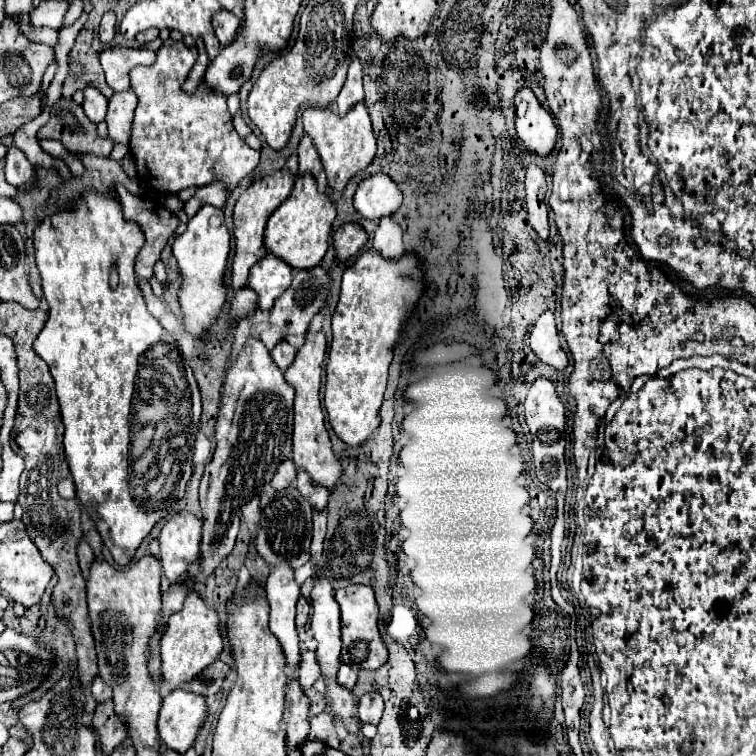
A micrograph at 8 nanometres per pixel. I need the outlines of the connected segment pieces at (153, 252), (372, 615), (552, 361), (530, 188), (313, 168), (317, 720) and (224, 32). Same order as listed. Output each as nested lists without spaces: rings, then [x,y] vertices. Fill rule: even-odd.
[[[115,185],[115,191],[121,199],[121,211],[127,221],[135,221],[143,235],[145,243],[139,249],[137,261],[135,261],[135,273],[137,277],[151,279],[153,265],[159,261],[159,253],[165,247],[167,239],[175,233],[179,219],[175,213],[163,207],[163,203],[145,199],[141,195],[131,195],[123,185]]]
[[[347,585],[335,591],[335,599],[341,605],[341,663],[353,669],[379,669],[381,665],[385,665],[389,651],[379,635],[379,605],[375,601],[373,589],[367,585]]]
[[[551,311],[543,313],[533,331],[531,331],[531,351],[545,363],[555,369],[565,369],[569,359],[567,353],[561,349],[559,333],[555,327],[555,315]]]
[[[531,163],[527,167],[527,175],[525,175],[525,207],[527,207],[527,215],[529,215],[529,225],[537,231],[537,235],[543,241],[549,239],[545,193],[547,193],[545,173],[539,165]]]
[[[303,135],[297,155],[299,155],[299,175],[311,173],[317,179],[321,173],[321,161],[319,161],[319,155],[317,155],[313,143],[309,141],[309,135]]]
[[[319,713],[317,717],[311,719],[311,731],[309,737],[319,737],[323,739],[323,743],[327,743],[333,749],[339,749],[339,739],[337,739],[337,731],[333,725],[333,717],[331,713]]]
[[[219,9],[213,15],[213,27],[215,27],[217,37],[221,39],[221,45],[225,45],[225,43],[231,43],[231,39],[235,37],[235,33],[239,29],[239,19],[235,13],[231,13],[227,9]]]

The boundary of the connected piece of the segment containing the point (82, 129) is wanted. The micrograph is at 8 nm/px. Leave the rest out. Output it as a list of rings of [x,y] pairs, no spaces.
[[[59,97],[59,101],[51,107],[51,117],[41,127],[37,137],[57,139],[69,153],[91,153],[109,157],[113,149],[111,139],[101,139],[97,135],[97,127],[87,119],[83,107],[67,97]]]

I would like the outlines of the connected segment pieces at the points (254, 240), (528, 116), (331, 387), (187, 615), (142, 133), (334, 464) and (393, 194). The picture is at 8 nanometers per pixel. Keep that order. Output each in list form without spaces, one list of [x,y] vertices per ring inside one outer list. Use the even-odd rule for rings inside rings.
[[[287,169],[273,171],[271,175],[251,183],[235,203],[235,211],[233,211],[235,229],[233,229],[233,233],[235,233],[237,245],[235,245],[235,259],[233,259],[233,291],[235,291],[235,297],[233,297],[233,303],[231,303],[231,315],[237,317],[237,319],[251,315],[253,309],[257,307],[255,305],[257,303],[255,291],[249,287],[249,269],[265,257],[263,231],[265,231],[265,225],[267,225],[267,219],[289,197],[293,183],[295,183],[295,177]]]
[[[521,89],[515,97],[517,137],[527,151],[547,157],[557,143],[557,127],[553,117],[541,107],[531,89]]]
[[[369,249],[343,273],[341,295],[333,313],[333,339],[325,363],[325,409],[337,437],[355,447],[379,427],[379,409],[387,385],[387,369],[401,327],[411,315],[423,287],[423,271],[415,255],[385,259]]]
[[[189,593],[183,603],[183,609],[169,617],[167,633],[161,639],[163,679],[171,685],[171,689],[177,689],[179,685],[193,681],[205,667],[219,659],[221,649],[223,639],[217,627],[217,611],[213,607],[207,607],[199,595]]]
[[[167,39],[163,47],[157,51],[155,67],[135,67],[131,71],[131,89],[139,97],[139,105],[135,109],[129,147],[137,165],[137,179],[143,185],[149,185],[161,193],[175,195],[181,189],[203,187],[213,181],[223,181],[231,191],[259,163],[259,151],[247,147],[233,127],[231,113],[227,109],[227,95],[219,95],[217,91],[209,89],[203,83],[191,95],[181,89],[195,61],[197,61],[197,47],[185,47],[183,41]]]
[[[323,331],[307,333],[305,343],[297,349],[295,361],[285,371],[285,379],[295,387],[295,425],[293,425],[293,461],[297,467],[307,469],[315,483],[331,489],[341,477],[341,463],[335,459],[329,433],[323,421],[321,401],[319,401],[319,385],[321,385],[321,367],[325,359],[327,337]]]
[[[383,173],[363,179],[355,191],[355,211],[365,219],[381,219],[393,215],[401,207],[399,187]]]

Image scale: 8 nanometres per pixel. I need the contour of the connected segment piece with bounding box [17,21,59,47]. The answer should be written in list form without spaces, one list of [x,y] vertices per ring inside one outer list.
[[[17,21],[21,33],[25,33],[25,37],[29,37],[33,43],[45,43],[49,47],[55,47],[59,43],[59,33],[51,27],[35,27],[27,21]]]

